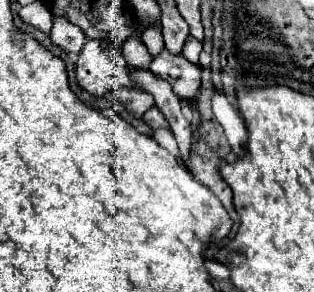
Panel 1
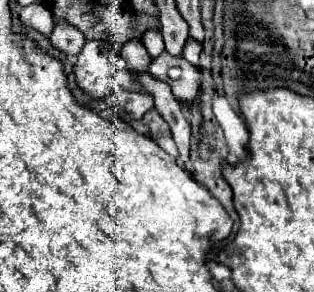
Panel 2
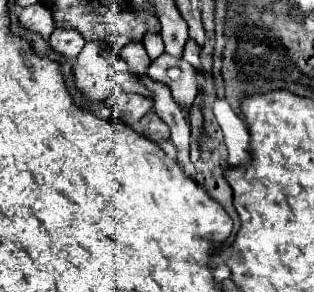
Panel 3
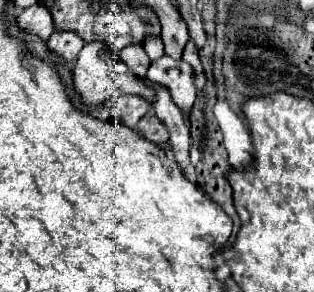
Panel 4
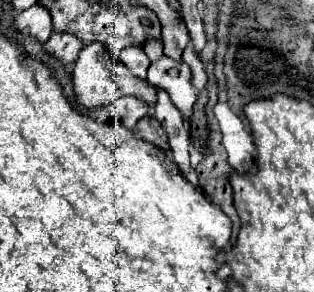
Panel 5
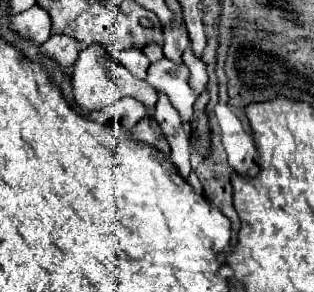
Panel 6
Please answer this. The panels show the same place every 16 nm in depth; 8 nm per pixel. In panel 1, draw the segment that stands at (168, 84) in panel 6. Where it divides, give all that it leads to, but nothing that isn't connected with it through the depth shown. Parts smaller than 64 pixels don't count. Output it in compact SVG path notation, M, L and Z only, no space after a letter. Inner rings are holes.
M162 52L156 56L150 64L150 72L154 76L160 76L162 80L168 80L172 84L172 90L180 100L192 102L200 88L200 68L190 64L182 54L174 56L170 52Z

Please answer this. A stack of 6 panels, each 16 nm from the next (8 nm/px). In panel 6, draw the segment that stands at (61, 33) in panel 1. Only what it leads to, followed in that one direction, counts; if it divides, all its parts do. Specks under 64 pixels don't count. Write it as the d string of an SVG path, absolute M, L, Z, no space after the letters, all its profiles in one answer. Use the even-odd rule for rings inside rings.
M50 36L48 42L44 42L40 46L40 54L52 58L54 62L60 64L64 74L70 74L70 66L76 62L78 58L78 44L76 40L68 38L68 36Z

